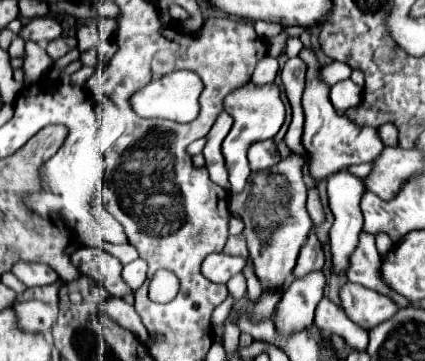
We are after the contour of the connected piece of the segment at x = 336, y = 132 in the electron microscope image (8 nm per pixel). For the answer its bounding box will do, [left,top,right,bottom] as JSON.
[299,48,385,182]

